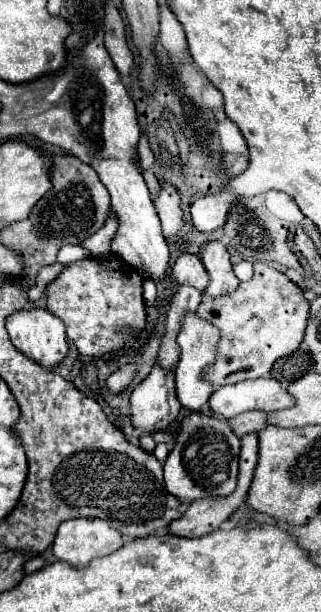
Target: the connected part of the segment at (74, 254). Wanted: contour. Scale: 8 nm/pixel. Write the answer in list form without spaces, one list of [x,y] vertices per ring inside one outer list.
[[[67,244],[62,246],[57,255],[57,262],[69,264],[80,259],[89,257],[88,251],[80,247],[80,245]]]

